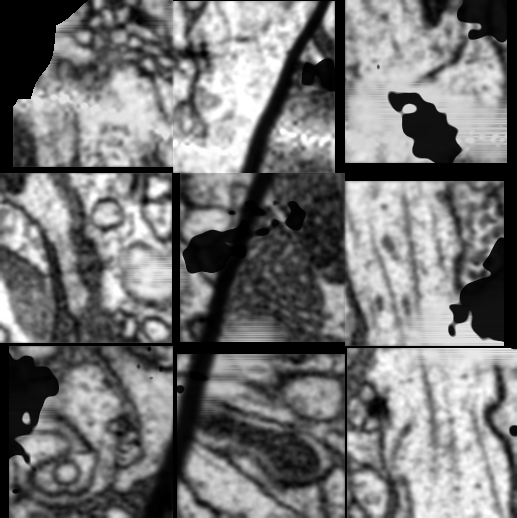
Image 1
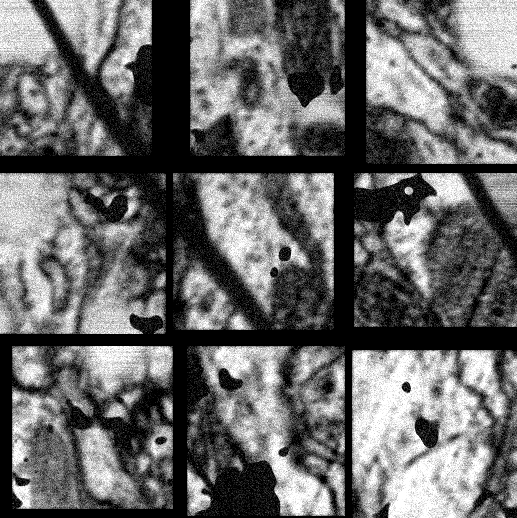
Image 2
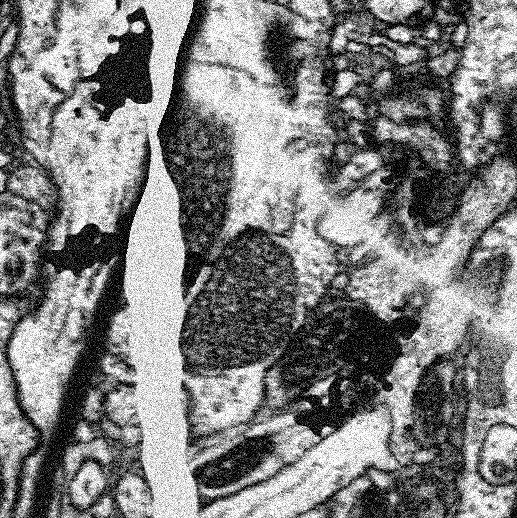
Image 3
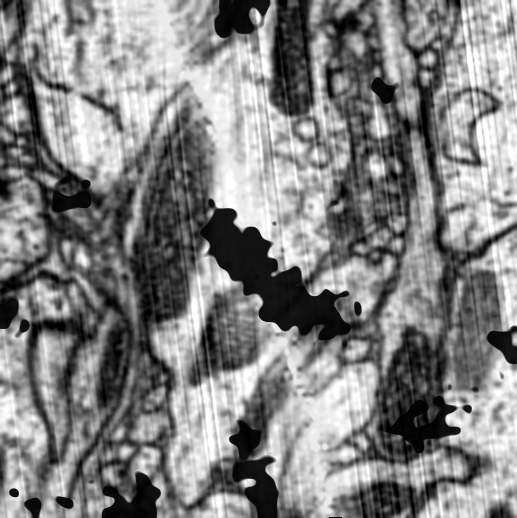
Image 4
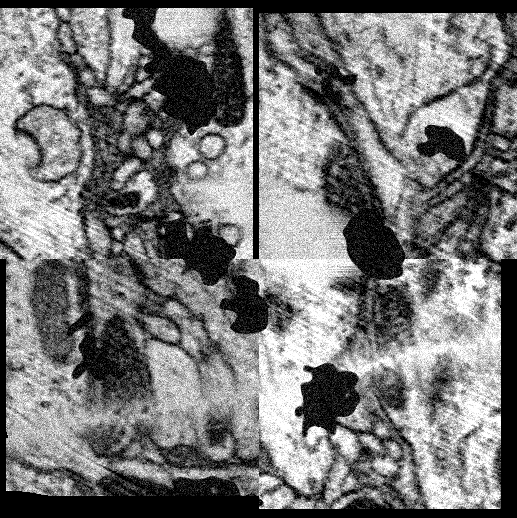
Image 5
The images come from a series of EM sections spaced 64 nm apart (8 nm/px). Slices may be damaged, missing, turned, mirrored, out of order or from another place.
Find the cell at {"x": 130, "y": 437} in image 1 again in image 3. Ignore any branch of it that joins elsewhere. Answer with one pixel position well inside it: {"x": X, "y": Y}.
{"x": 423, "y": 457}

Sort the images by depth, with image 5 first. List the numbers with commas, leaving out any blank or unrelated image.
5, 4, 2, 3, 1

